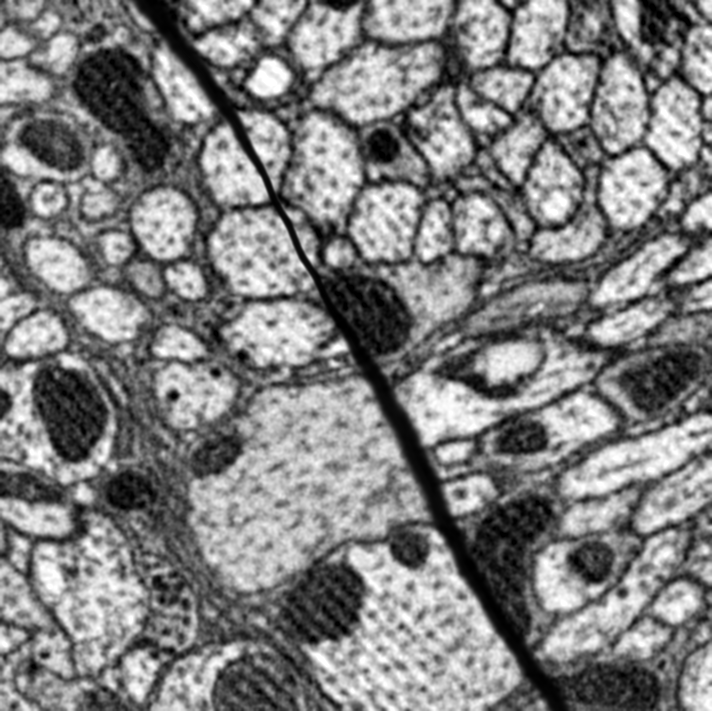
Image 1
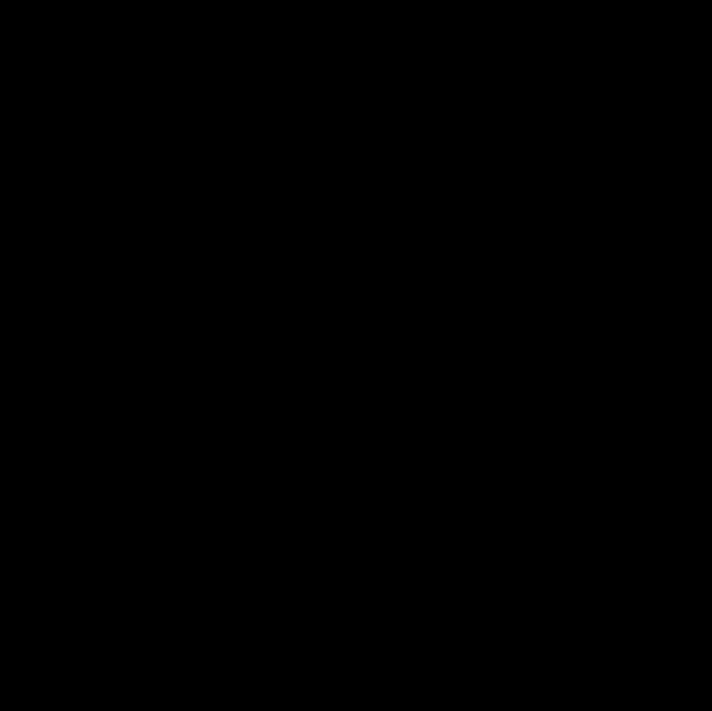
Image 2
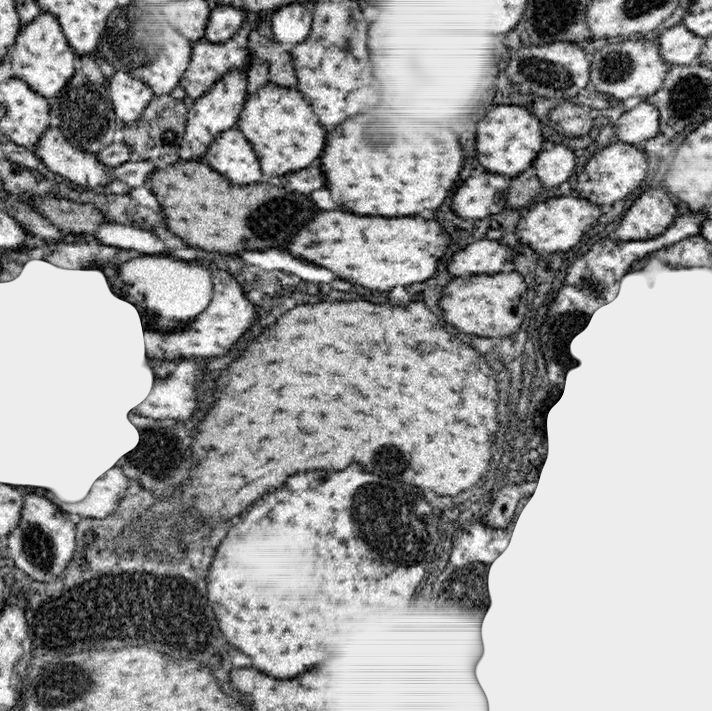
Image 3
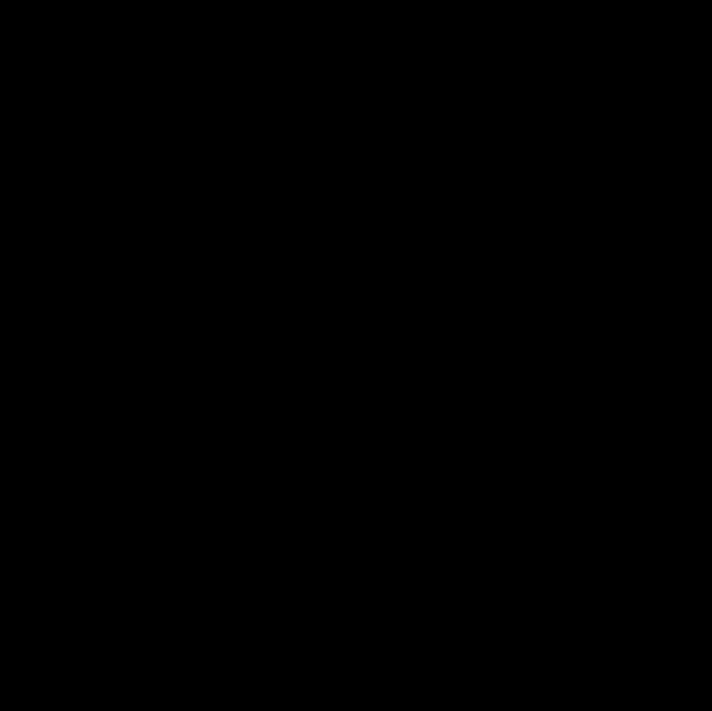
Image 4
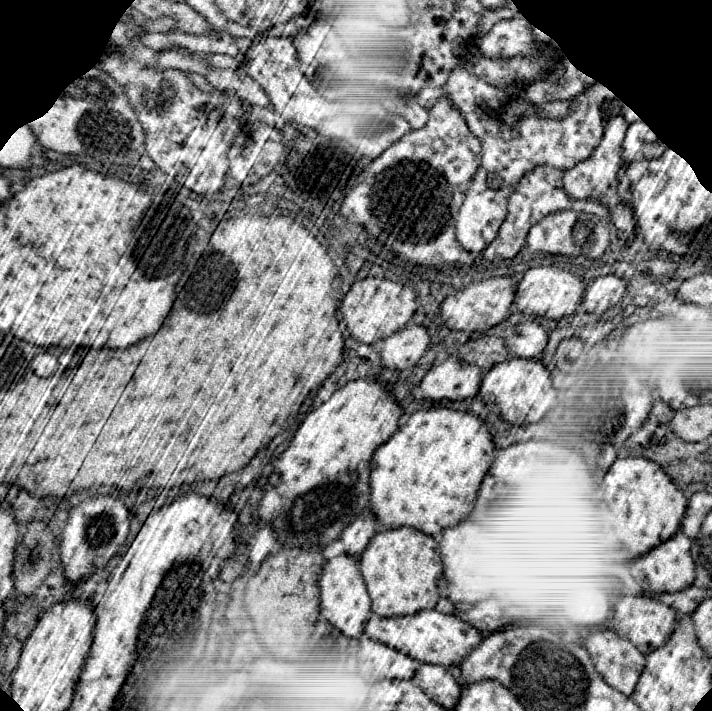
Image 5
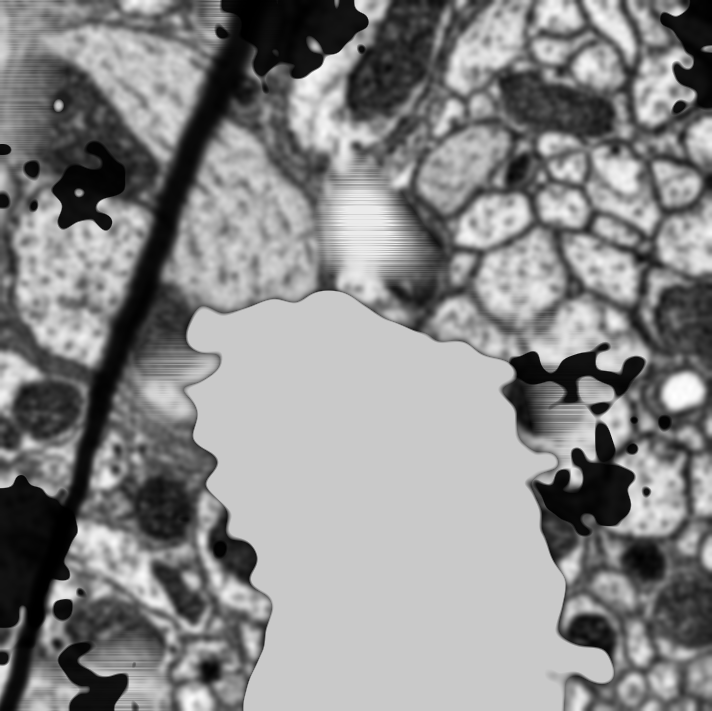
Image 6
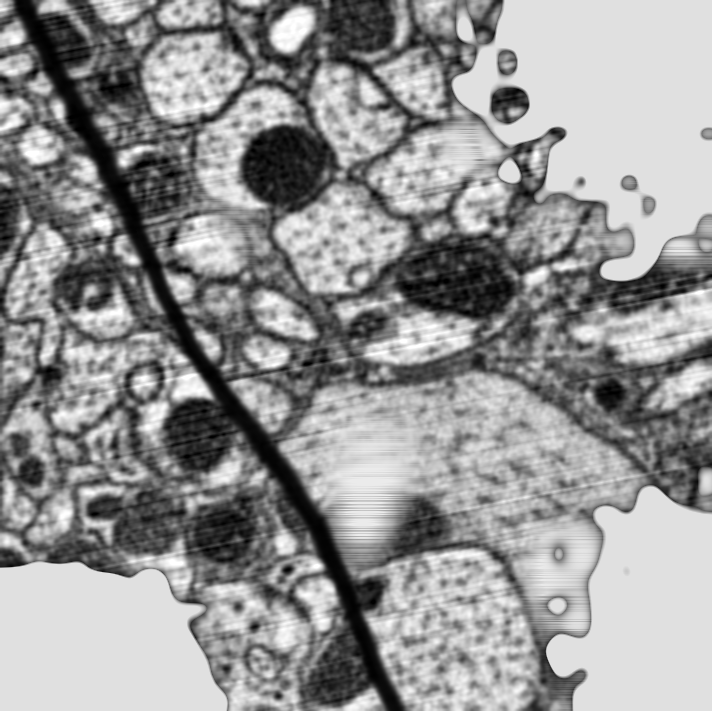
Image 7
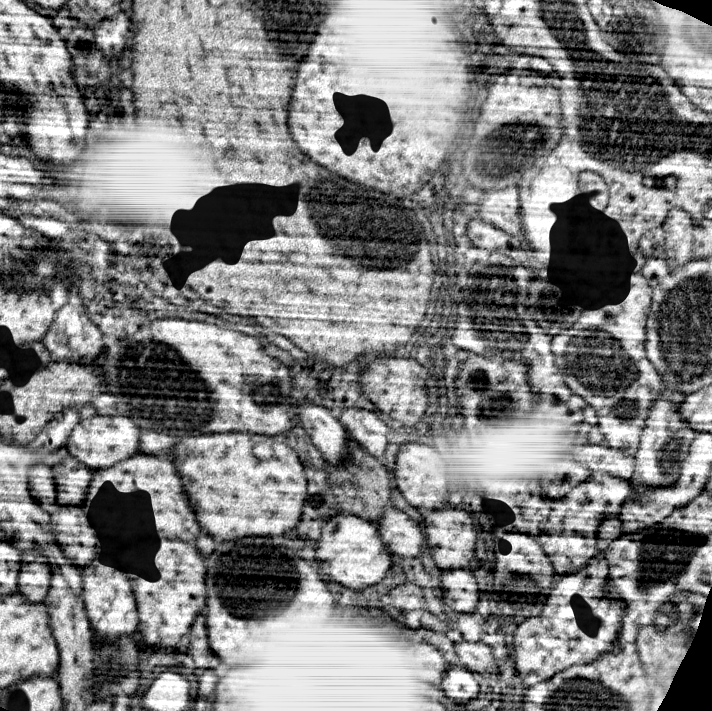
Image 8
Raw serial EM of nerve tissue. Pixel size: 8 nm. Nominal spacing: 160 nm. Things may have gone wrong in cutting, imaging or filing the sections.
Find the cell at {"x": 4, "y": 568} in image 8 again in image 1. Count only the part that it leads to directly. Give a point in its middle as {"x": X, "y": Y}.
{"x": 480, "y": 27}

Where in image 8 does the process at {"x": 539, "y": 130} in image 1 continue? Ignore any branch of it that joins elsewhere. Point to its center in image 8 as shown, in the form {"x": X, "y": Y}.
{"x": 35, "y": 572}

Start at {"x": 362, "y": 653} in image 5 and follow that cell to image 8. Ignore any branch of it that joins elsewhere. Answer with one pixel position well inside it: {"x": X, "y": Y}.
{"x": 74, "y": 477}

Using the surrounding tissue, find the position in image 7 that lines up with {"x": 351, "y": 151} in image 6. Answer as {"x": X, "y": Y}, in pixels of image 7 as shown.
{"x": 542, "y": 335}

